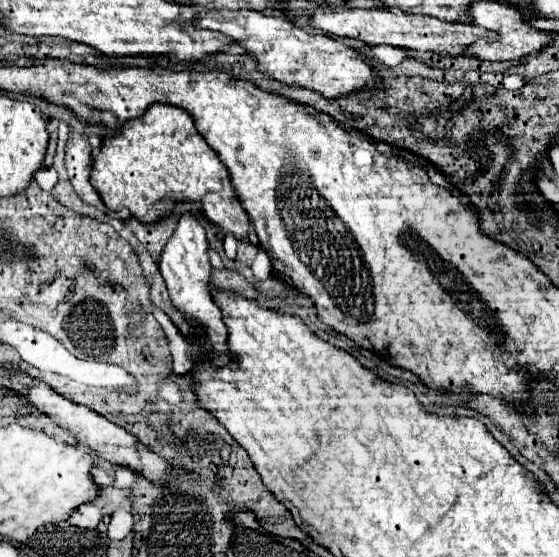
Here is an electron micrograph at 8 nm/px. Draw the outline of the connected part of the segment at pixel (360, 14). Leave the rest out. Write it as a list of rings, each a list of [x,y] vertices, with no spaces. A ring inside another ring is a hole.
[[[318,7],[316,13],[310,17],[310,25],[314,29],[320,29],[330,35],[338,37],[352,37],[360,39],[366,45],[394,45],[400,49],[414,49],[414,51],[430,51],[438,55],[450,55],[458,57],[466,53],[466,47],[470,47],[478,39],[494,41],[498,39],[498,33],[486,31],[478,25],[462,25],[462,23],[444,23],[440,19],[428,17],[428,15],[410,15],[402,11],[392,9],[344,9],[344,7]]]

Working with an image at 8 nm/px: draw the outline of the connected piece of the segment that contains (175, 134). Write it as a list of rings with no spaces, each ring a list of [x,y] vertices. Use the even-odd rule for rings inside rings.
[[[154,103],[140,119],[128,121],[122,129],[124,135],[114,135],[112,139],[104,139],[104,145],[100,147],[98,157],[92,163],[92,185],[100,193],[106,209],[120,211],[128,209],[132,217],[136,217],[144,225],[152,225],[164,217],[168,217],[174,211],[176,203],[200,203],[202,213],[218,227],[224,229],[224,233],[234,235],[238,241],[248,241],[248,229],[250,219],[244,211],[232,183],[228,169],[218,159],[216,151],[208,147],[204,137],[196,131],[192,117],[174,105],[162,105]]]

